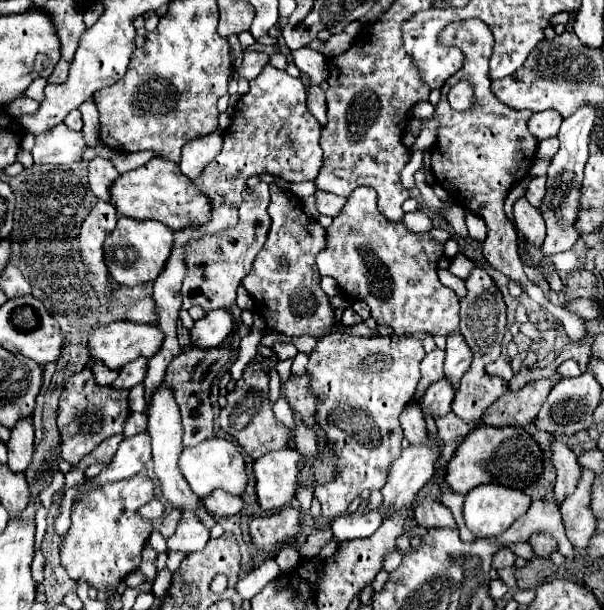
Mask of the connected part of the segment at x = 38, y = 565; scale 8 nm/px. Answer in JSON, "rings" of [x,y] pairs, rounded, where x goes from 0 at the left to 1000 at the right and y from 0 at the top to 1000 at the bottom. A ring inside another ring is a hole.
{"rings":[[[68,898],[58,902],[51,931],[55,931],[55,957],[58,957],[58,964],[61,964],[61,961],[68,957],[68,951],[71,951],[71,938],[75,938],[75,911],[71,911],[71,902],[68,902]]]}

